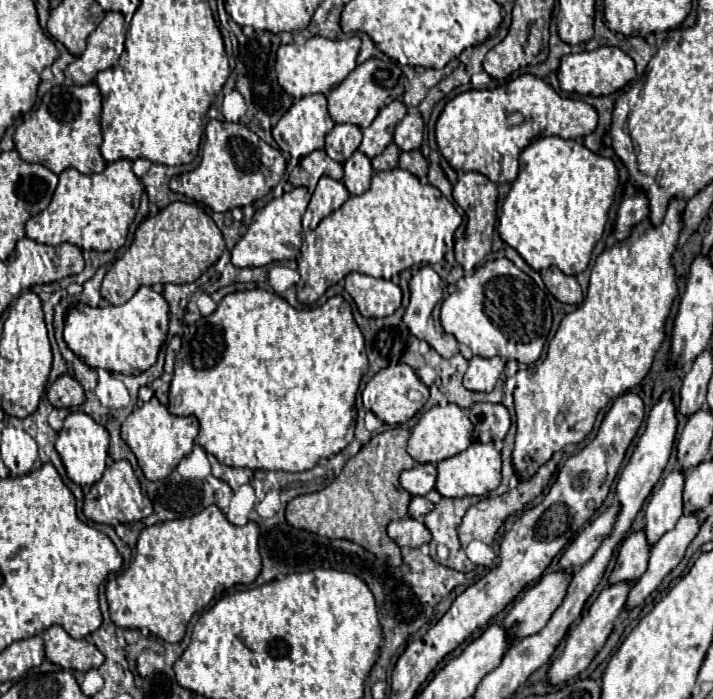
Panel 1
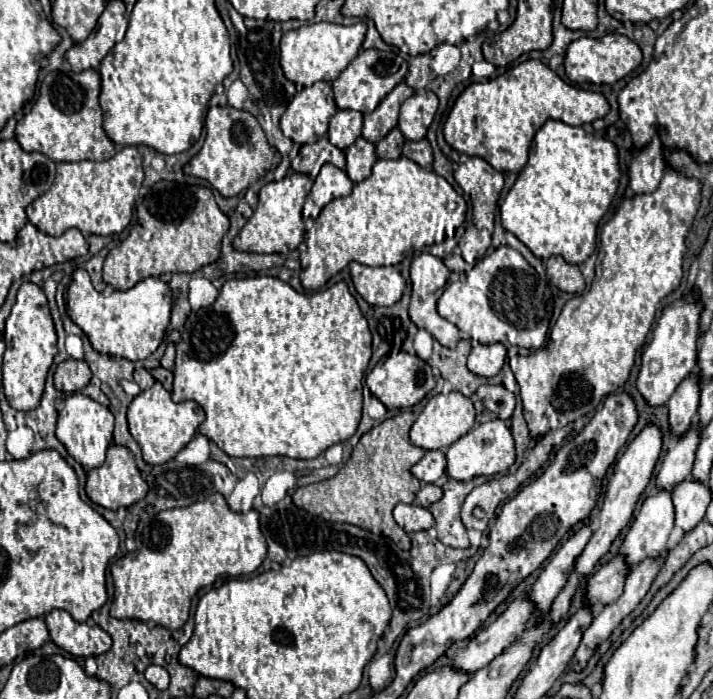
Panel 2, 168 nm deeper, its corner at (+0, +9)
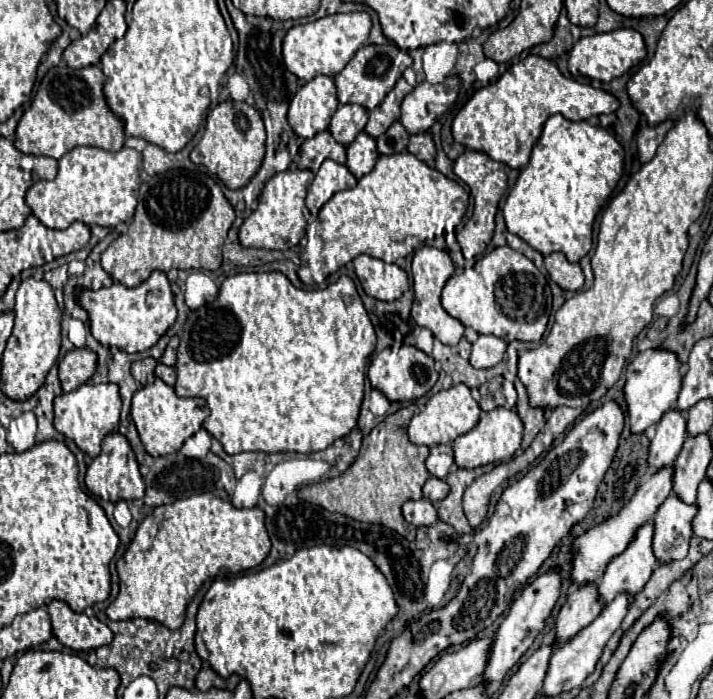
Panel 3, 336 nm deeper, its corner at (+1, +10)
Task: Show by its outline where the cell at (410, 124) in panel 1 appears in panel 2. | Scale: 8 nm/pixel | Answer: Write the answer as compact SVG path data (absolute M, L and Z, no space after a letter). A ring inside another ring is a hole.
M417 90L411 98L407 98L401 106L397 128L403 132L407 140L419 140L427 134L435 112L439 106L439 98L431 90Z

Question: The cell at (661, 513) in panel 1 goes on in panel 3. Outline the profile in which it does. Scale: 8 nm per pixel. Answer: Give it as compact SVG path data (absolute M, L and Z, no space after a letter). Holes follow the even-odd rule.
M650 521L638 529L634 541L626 547L626 551L608 563L598 585L598 593L604 603L610 603L620 591L628 591L630 595L642 591L656 567L652 537L654 523Z

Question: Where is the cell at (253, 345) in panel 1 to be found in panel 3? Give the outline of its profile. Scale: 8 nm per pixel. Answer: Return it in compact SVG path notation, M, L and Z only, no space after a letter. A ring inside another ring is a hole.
M280 271L238 273L232 277L226 277L224 283L220 285L220 293L218 293L216 301L196 309L196 319L192 321L192 325L186 325L184 335L180 339L180 347L178 347L178 363L176 363L178 379L176 379L174 389L176 389L178 397L202 397L202 399L206 399L206 403L210 407L210 417L204 421L202 427L222 443L222 447L228 455L236 455L242 451L264 451L264 453L292 451L292 453L310 455L314 451L322 451L322 449L330 447L334 441L346 437L356 427L362 397L364 397L366 365L368 365L368 359L374 351L374 345L376 345L374 327L366 315L362 299L360 299L356 285L350 277L342 275L336 283L328 285L326 289L306 291L306 289L296 289L288 281L288 277L282 275Z

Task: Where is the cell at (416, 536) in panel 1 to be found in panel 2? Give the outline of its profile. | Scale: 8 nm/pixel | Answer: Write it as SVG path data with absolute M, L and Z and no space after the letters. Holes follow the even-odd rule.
M399 504L395 506L393 516L395 516L395 522L409 534L419 530L429 530L435 524L433 514L419 504Z

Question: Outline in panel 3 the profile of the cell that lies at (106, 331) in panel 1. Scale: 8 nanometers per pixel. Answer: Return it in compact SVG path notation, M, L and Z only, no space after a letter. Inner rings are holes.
M152 271L144 283L132 289L120 285L118 281L98 291L78 287L78 305L88 313L94 339L104 347L118 347L126 353L148 351L176 321L172 287L162 271Z

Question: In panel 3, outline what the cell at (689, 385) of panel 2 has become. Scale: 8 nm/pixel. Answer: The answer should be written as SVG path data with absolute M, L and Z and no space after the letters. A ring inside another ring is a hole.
M670 409L662 415L656 435L650 443L648 463L656 467L672 465L682 449L686 437L686 417L680 409Z

